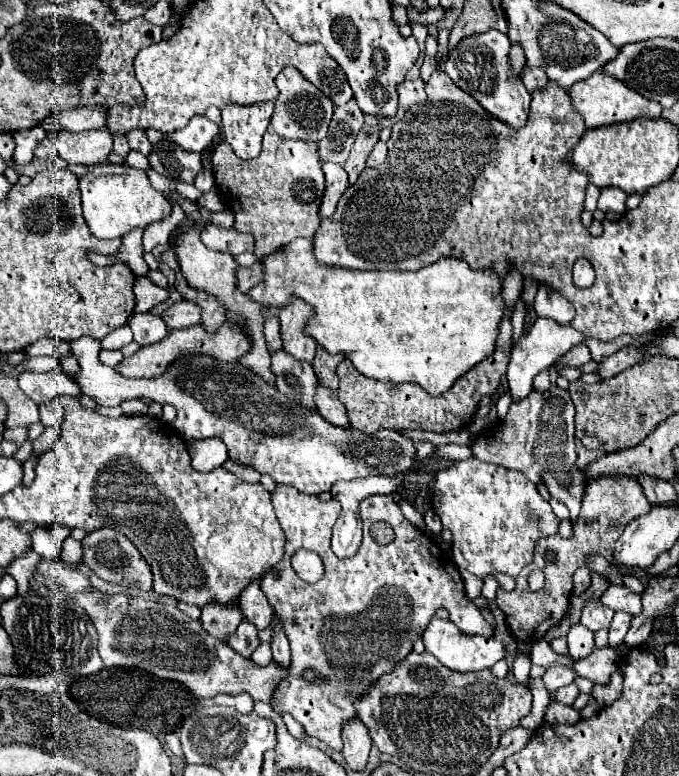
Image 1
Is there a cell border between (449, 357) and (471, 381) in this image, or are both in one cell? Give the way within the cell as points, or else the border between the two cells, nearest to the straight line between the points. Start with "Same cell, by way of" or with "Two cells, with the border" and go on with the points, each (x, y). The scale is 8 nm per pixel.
Two cells, with the border (451, 388), (454, 382), (458, 381), (458, 378), (474, 369), (474, 366), (477, 366), (480, 362)

